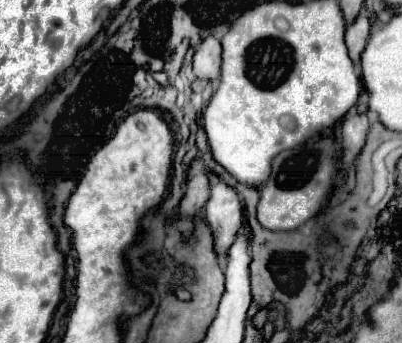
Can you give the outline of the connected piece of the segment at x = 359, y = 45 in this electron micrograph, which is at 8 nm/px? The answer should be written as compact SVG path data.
M357 17L355 23L347 25L347 31L345 31L345 43L347 43L347 49L349 49L349 57L355 65L359 65L359 59L361 59L361 53L365 49L365 43L367 43L367 37L369 37L369 19L367 17Z

